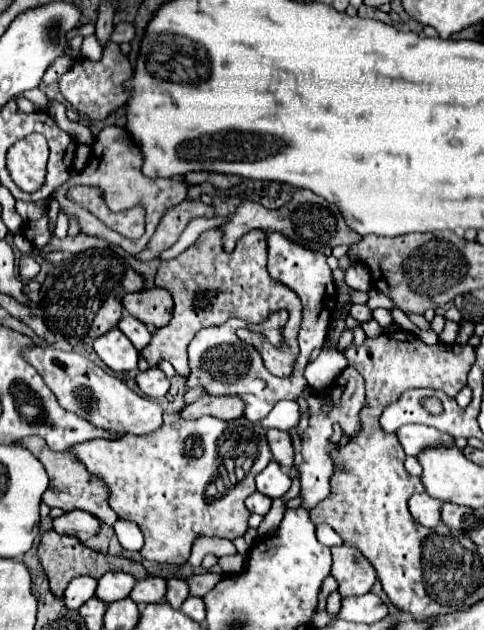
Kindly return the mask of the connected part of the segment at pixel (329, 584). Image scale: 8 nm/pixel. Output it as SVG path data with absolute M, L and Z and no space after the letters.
M327 575L327 579L323 581L321 595L319 595L319 609L325 607L325 599L327 599L327 595L329 595L331 591L335 591L335 589L337 589L337 581L335 581L335 577L333 577L333 575Z

